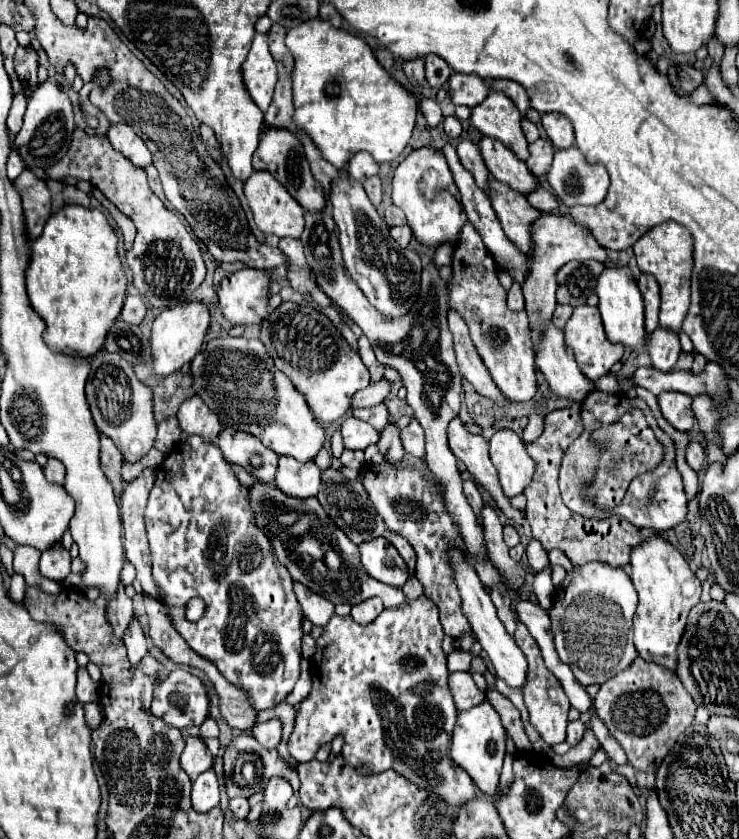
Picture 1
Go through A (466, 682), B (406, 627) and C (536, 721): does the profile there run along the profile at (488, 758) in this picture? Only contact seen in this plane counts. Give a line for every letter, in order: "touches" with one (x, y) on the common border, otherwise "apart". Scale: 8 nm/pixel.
A: touches (472, 706)
B: touches (457, 764)
C: apart

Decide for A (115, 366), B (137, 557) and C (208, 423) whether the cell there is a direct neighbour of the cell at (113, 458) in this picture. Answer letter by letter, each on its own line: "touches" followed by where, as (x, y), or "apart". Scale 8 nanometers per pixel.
A: touches (113, 443)
B: touches (122, 490)
C: apart

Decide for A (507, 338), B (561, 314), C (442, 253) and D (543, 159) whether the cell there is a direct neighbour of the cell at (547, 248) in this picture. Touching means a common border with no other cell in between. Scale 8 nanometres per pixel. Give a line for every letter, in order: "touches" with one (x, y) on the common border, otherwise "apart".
A: touches (529, 331)
B: touches (553, 313)
C: apart
D: apart

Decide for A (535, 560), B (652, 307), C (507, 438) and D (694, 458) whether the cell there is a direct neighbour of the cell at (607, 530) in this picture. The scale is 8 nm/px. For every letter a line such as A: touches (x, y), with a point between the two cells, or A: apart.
A: touches (541, 544)
B: apart
C: touches (534, 466)
D: apart

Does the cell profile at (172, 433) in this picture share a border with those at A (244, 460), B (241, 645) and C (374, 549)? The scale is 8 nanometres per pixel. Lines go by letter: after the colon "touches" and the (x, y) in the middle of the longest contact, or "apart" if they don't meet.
A: apart
B: touches (176, 445)
C: apart

